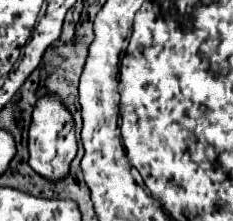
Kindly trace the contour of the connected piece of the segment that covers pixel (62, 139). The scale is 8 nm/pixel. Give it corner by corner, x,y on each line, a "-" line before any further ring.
45,94
37,100
31,116
29,126
29,164
31,168
49,180
61,180
61,176
67,176
69,164
77,154
77,140
75,140
75,128
73,118
67,106
61,102
57,94

